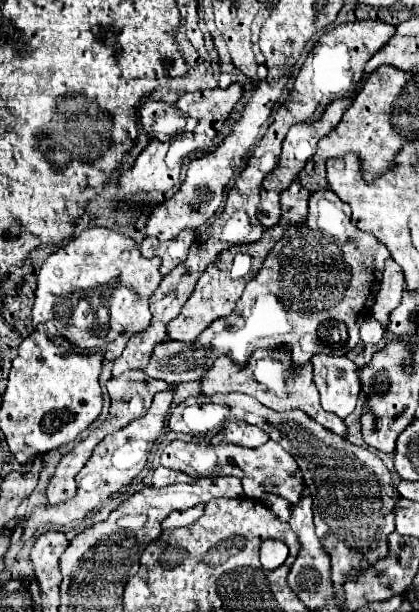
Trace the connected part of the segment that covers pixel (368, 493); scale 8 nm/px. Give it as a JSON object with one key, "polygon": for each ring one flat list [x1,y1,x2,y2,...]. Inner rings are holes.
{"polygon":[[243,393,213,395,211,401,227,405,231,409,229,417,263,429,269,439,277,441,295,457,313,499,317,535,331,553,331,577,337,585,341,585,349,575,355,575,353,555,367,561,387,555,387,535,395,531,393,513,399,493,391,483,389,469,377,455,335,433,327,433,327,429,299,409,273,411],[353,543,365,543,365,549,359,549]]}

